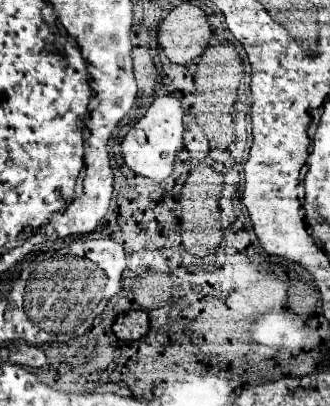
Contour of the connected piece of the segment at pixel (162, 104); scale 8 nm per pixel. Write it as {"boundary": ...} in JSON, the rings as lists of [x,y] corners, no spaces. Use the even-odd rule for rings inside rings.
{"boundary":[[[168,94],[168,96],[156,98],[152,102],[152,106],[148,108],[146,116],[142,116],[136,122],[136,126],[122,140],[120,152],[122,152],[122,156],[126,160],[126,164],[136,174],[152,178],[156,182],[166,180],[172,174],[178,148],[182,146],[182,140],[184,140],[182,118],[184,118],[184,104],[182,104],[182,100],[178,96]]]}

